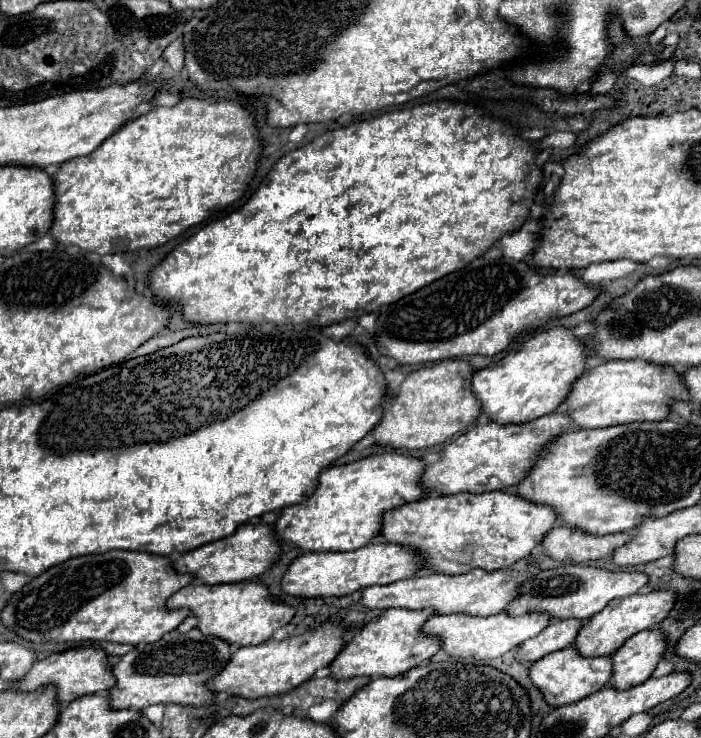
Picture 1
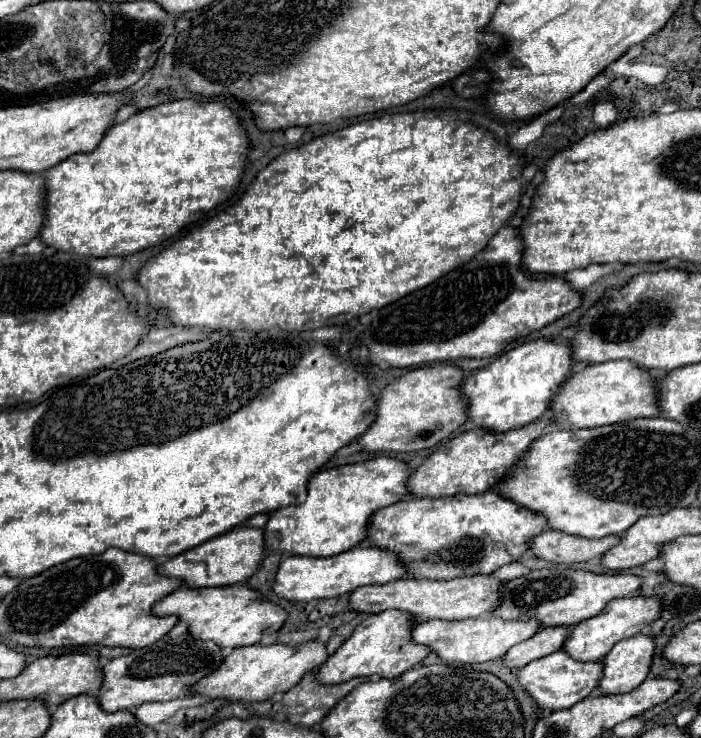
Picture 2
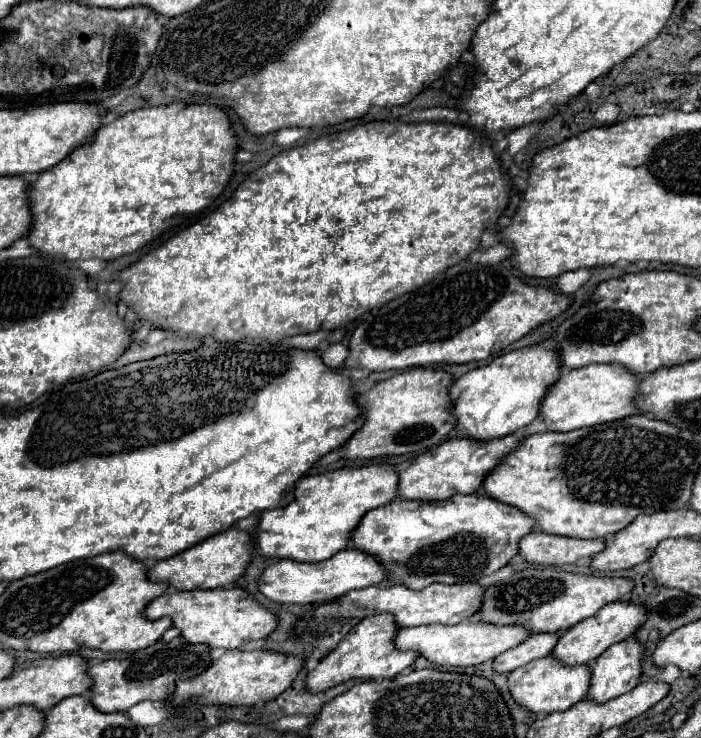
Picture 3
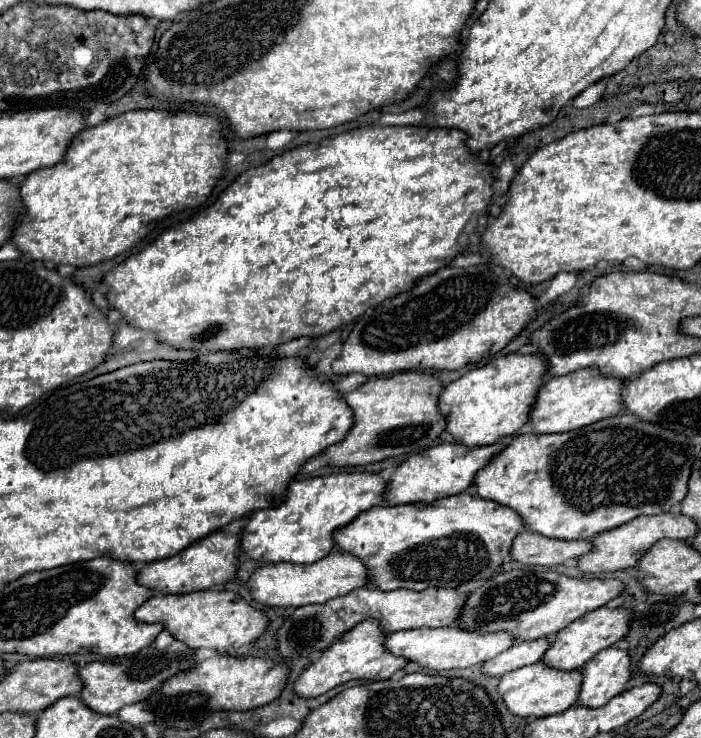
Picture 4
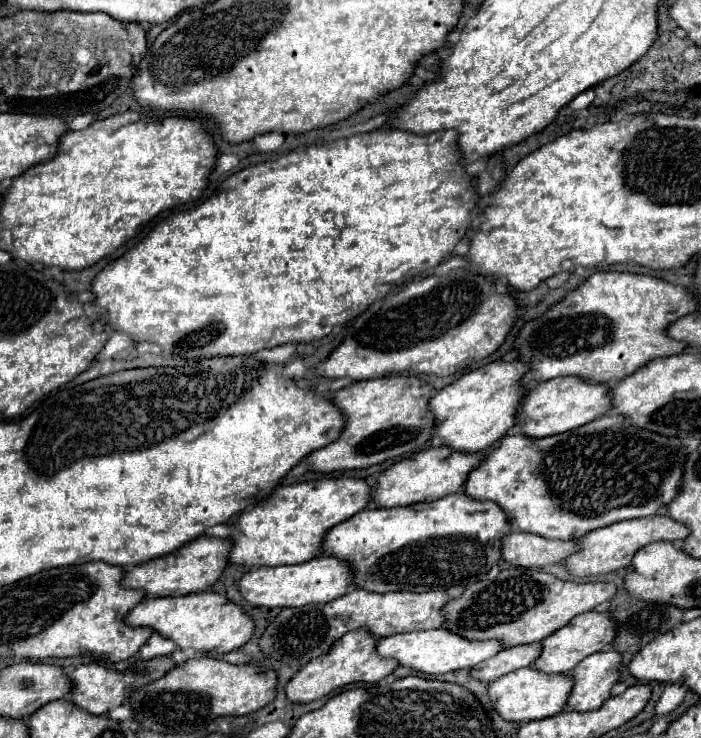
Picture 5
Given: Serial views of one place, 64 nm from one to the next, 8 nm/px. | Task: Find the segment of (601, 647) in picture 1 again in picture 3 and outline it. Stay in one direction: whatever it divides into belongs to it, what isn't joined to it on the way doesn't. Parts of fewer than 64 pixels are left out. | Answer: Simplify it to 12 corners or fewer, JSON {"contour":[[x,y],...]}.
{"contour":[[610,602],[566,630],[552,656],[592,664],[644,622],[644,604]]}

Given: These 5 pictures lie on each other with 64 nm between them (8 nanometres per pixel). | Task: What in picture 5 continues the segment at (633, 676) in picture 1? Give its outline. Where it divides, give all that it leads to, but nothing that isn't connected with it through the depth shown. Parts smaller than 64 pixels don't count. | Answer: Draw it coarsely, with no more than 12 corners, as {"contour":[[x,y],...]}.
{"contour":[[622,656],[584,658],[570,676],[568,710],[600,708],[620,680]]}

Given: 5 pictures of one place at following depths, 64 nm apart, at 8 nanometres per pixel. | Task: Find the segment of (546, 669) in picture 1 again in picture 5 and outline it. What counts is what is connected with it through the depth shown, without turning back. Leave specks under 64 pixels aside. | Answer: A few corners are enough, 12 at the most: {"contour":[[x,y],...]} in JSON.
{"contour":[[532,666],[490,684],[504,720],[560,714],[570,674]]}

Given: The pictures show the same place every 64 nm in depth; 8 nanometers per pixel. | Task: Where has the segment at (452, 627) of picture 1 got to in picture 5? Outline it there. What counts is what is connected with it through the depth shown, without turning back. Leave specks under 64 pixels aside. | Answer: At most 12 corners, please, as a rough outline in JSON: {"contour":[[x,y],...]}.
{"contour":[[446,628],[378,640],[378,654],[422,674],[472,668],[500,640]]}

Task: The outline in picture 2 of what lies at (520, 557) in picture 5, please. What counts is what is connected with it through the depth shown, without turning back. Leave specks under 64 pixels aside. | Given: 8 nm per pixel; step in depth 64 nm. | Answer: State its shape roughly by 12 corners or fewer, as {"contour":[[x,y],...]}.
{"contour":[[544,530],[532,552],[548,562],[576,564],[604,556],[620,536],[588,540]]}

